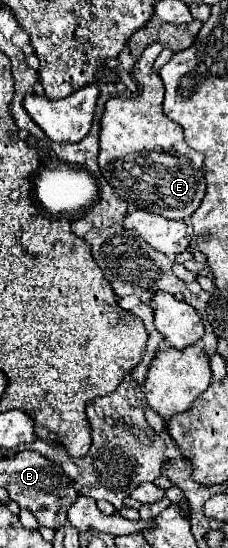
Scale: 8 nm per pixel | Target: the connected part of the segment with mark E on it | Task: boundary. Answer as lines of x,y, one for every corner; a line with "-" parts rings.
151,43
135,63
135,77
141,93
135,98
114,97
105,104
99,139
99,169
115,193
137,209
165,219
191,217
205,195
205,157
183,139
183,129
163,115
163,81
153,71
153,63
163,45

